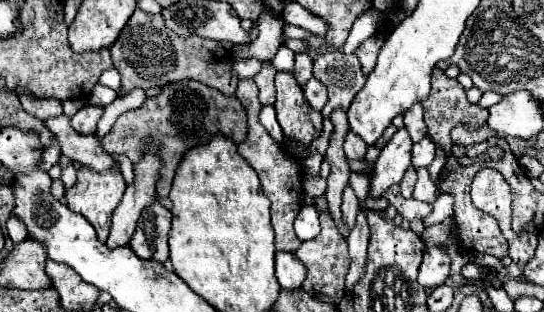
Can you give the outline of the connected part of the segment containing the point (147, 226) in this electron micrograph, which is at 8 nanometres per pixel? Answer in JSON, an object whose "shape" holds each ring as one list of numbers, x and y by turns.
{"shape":[[154,201,150,207,144,209,136,233,132,235,130,247,134,251,140,251,142,259,154,259,166,263,170,219,172,213,160,201]]}

